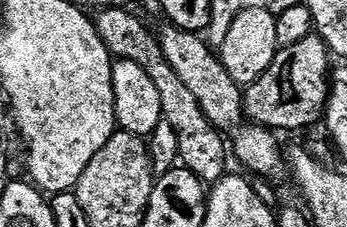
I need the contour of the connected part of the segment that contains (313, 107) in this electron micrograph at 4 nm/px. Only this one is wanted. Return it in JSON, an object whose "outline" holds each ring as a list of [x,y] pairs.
{"outline":[[[311,34],[295,46],[278,48],[265,73],[243,92],[245,115],[252,123],[263,128],[293,132],[296,128],[309,128],[320,121],[322,109],[329,102],[331,83],[331,53],[320,36]]]}

